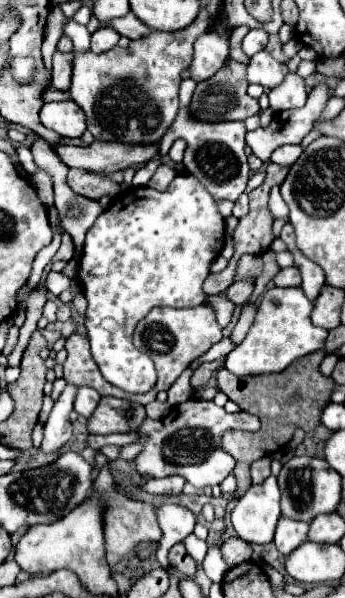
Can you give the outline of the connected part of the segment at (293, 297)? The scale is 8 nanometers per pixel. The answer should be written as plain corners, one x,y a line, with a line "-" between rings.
268,288
264,294
258,314
254,318
254,324
242,344
238,344
228,356
226,356
226,368
232,374
248,376
248,374
266,374
266,372
282,372
286,366
290,366
294,360
322,350
326,344
328,332
324,328
318,328
312,324
312,302
304,296
300,288

